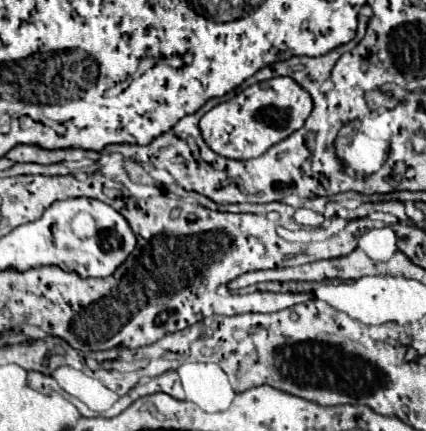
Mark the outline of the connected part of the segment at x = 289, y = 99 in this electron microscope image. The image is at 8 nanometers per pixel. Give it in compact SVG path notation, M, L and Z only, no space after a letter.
M274 77L246 87L230 101L218 103L200 119L200 131L206 145L228 159L260 157L278 141L298 131L312 111L310 95L292 77Z

